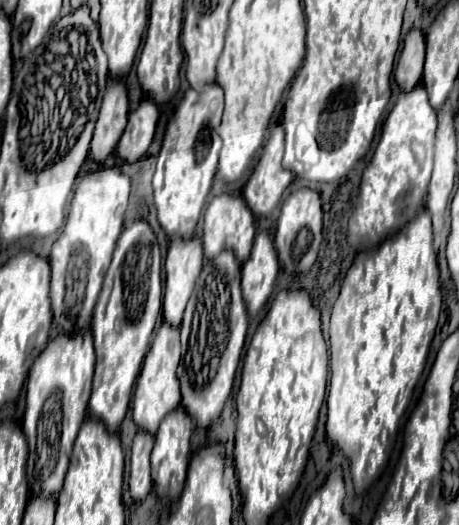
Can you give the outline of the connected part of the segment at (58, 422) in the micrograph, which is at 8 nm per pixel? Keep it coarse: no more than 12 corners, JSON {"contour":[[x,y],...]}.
{"contour":[[91,330],[59,334],[27,380],[27,480],[55,498],[87,416]]}

